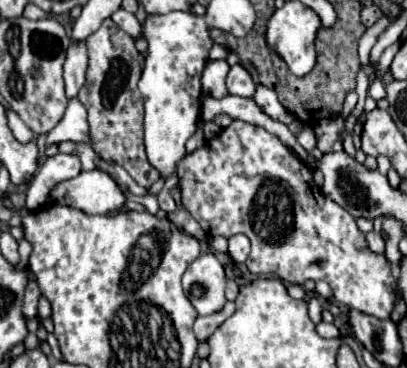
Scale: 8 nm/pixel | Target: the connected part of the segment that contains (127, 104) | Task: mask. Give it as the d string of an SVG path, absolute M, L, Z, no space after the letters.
M104 20L88 40L88 72L78 100L88 110L92 148L106 162L120 164L140 186L148 188L160 176L150 166L144 152L144 100L138 90L138 80L144 68L144 56L136 50L132 36L128 36L114 20Z

